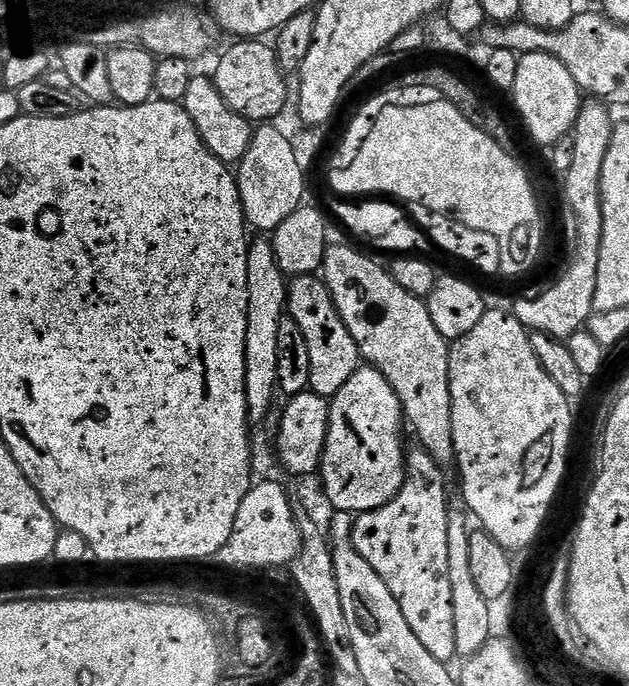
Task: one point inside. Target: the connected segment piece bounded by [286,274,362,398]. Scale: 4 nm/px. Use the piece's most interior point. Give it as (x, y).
(334, 357)

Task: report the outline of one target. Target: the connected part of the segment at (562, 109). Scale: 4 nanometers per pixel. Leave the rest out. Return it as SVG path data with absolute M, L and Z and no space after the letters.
M534 52L520 57L518 78L510 99L516 103L516 112L524 123L524 128L540 144L553 146L563 135L571 133L582 107L582 93L574 82L570 70L558 58L545 52Z

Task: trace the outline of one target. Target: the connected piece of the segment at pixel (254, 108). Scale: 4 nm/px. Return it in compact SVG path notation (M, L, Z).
M240 38L224 52L224 57L216 64L216 73L214 79L218 94L222 94L222 98L226 102L226 106L230 106L230 110L234 110L238 114L242 114L246 119L253 122L272 122L277 118L276 115L283 110L287 104L290 104L290 96L288 100L288 80L286 72L281 65L280 59L276 56L275 47L271 43L265 42L260 38Z

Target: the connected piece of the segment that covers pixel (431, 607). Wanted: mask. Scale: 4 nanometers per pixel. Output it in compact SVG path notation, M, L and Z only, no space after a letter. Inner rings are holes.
M421 446L406 456L404 487L386 506L361 512L352 526L352 541L378 570L382 582L390 586L390 594L402 606L402 618L410 622L410 630L418 634L418 642L438 658L451 665L457 659L454 646L454 602L450 590L450 558L448 557L448 514L450 505L444 497L440 481L442 468Z

